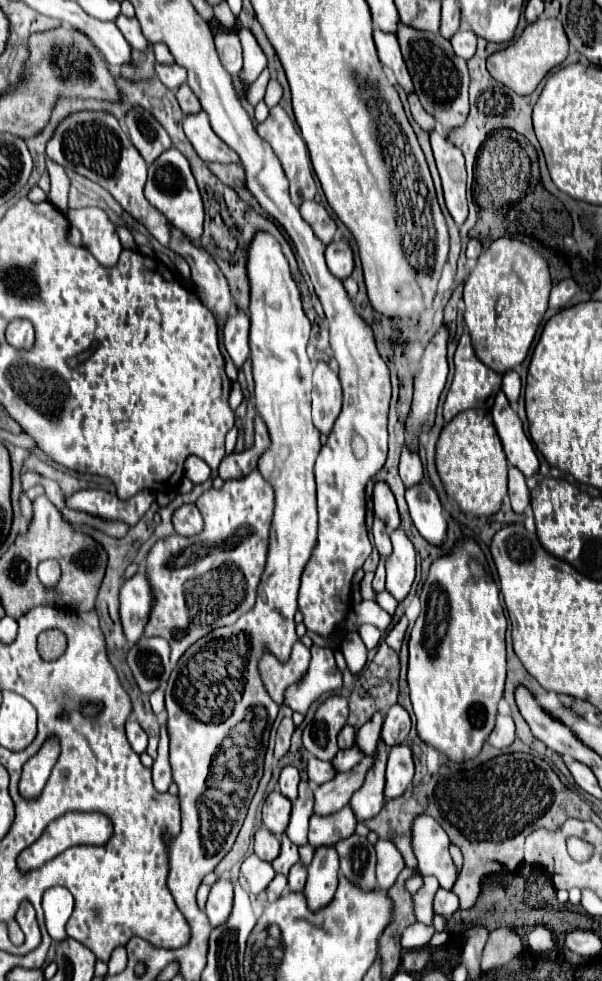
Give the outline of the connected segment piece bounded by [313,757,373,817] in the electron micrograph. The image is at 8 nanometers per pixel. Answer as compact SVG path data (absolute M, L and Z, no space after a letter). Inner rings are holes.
M365 757L363 763L353 767L353 771L337 773L331 781L317 785L313 789L313 795L315 795L313 813L325 817L325 815L331 815L343 809L349 803L351 795L363 785L365 773L371 767L371 763L373 763L373 757Z

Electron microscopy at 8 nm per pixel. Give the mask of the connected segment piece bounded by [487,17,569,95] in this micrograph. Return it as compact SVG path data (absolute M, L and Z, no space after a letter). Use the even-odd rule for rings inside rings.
M539 17L535 23L525 27L525 31L519 35L519 39L515 43L489 55L487 71L491 73L493 79L497 79L505 87L513 89L517 95L529 95L535 91L535 87L541 83L541 79L553 67L557 67L559 63L565 61L567 49L569 49L569 41L567 41L567 35L561 27L561 21Z

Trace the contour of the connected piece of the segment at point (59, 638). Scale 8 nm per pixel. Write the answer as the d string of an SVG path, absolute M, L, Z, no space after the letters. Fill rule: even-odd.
M59 629L46 630L38 636L38 652L44 660L56 660L67 647L67 637Z

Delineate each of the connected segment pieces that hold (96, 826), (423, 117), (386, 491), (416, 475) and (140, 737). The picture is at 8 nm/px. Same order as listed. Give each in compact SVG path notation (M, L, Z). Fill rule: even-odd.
M77 811L65 813L63 817L51 821L47 825L47 829L43 831L43 835L17 857L17 867L21 873L29 873L35 867L41 867L43 863L57 857L59 853L63 853L71 845L103 845L103 843L107 843L111 833L113 833L113 825L101 813L77 813Z
M409 93L407 99L409 99L409 107L411 107L413 119L415 119L425 131L431 131L431 129L435 127L435 119L433 119L433 115L429 115L429 113L421 107L421 103L419 103L419 99L417 99L417 93Z
M375 483L375 493L373 493L373 503L375 503L375 515L391 529L395 531L399 527L399 511L395 497L387 483Z
M403 447L403 453L401 453L399 475L401 475L403 483L405 483L405 487L419 485L421 479L423 479L423 465L421 465L421 459L419 459L417 453L407 451L407 447Z
M131 719L131 721L127 721L127 727L125 729L127 729L127 739L129 739L133 751L141 755L145 751L145 747L147 747L147 735L143 733L141 725Z

